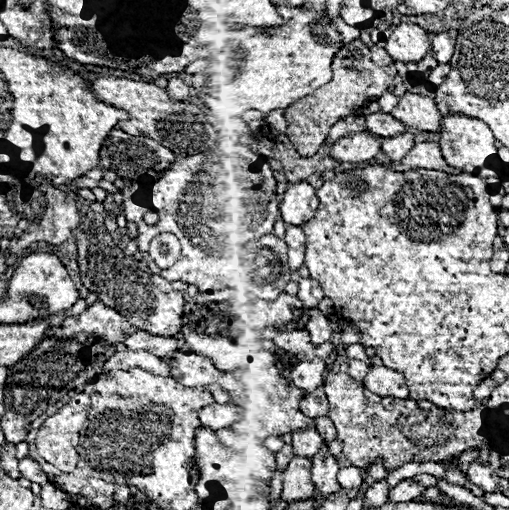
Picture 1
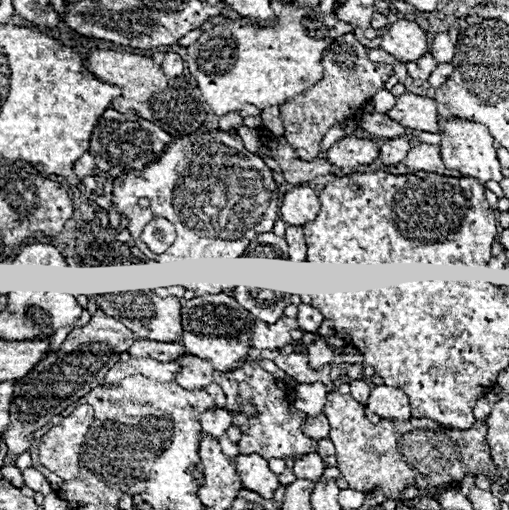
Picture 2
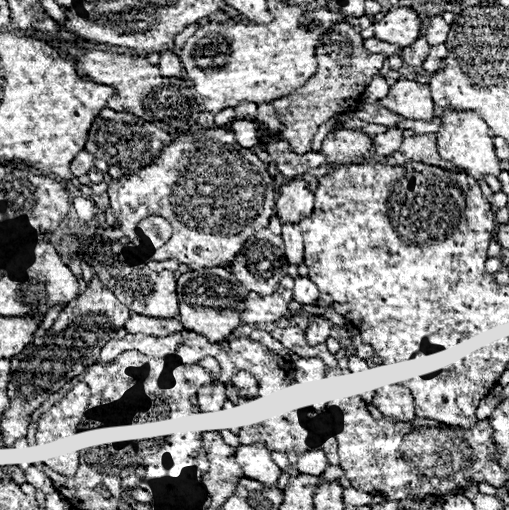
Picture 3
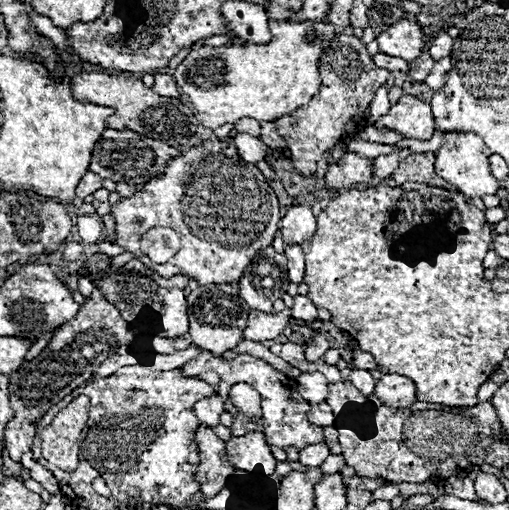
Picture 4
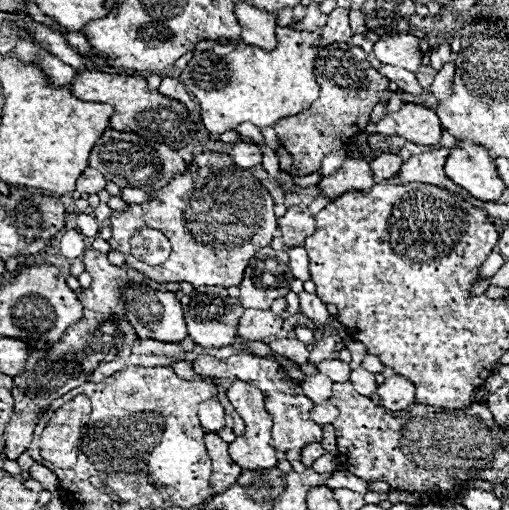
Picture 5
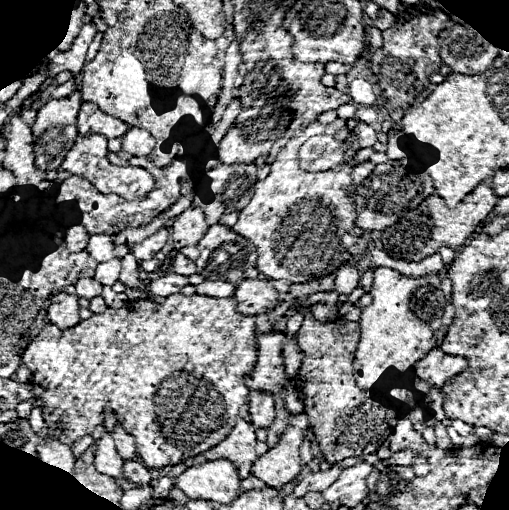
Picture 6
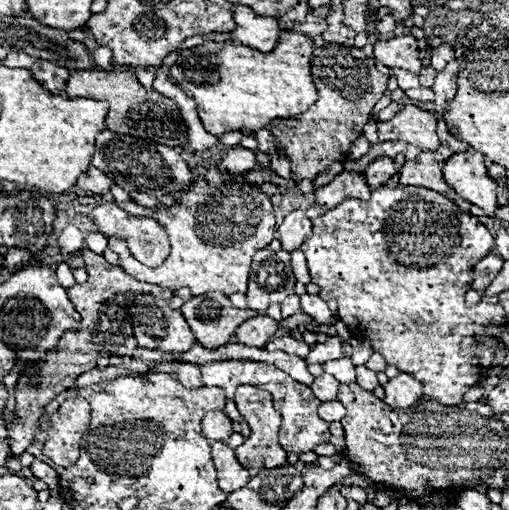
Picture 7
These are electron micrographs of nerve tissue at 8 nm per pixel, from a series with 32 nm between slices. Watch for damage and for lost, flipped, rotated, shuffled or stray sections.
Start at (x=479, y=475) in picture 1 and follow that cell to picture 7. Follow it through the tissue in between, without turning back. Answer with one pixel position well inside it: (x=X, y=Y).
(x=474, y=504)

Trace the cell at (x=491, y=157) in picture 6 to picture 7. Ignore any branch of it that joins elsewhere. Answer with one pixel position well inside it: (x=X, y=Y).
(x=20, y=133)

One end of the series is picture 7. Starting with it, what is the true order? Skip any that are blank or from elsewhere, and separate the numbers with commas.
7, 6, 5, 4, 3, 2, 1

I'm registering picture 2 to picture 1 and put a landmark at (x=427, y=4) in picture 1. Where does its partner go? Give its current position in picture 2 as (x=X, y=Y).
(x=427, y=2)

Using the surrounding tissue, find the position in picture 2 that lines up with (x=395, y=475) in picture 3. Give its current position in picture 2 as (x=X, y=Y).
(x=391, y=475)

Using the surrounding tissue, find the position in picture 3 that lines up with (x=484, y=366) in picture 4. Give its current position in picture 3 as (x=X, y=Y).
(x=483, y=379)

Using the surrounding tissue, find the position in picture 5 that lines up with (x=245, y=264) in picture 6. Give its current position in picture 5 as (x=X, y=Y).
(x=269, y=253)

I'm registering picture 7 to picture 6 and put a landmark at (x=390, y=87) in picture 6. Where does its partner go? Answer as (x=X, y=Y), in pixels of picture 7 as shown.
(x=46, y=218)

